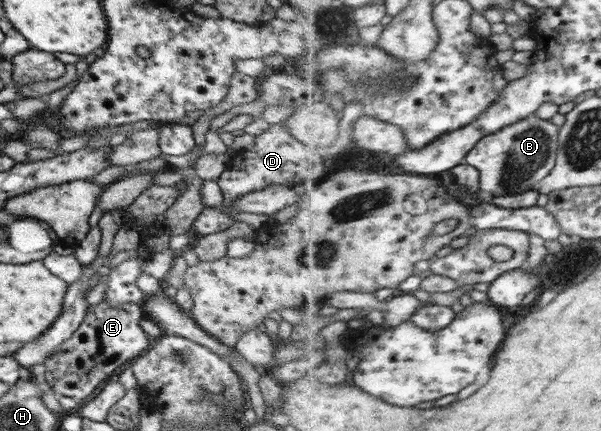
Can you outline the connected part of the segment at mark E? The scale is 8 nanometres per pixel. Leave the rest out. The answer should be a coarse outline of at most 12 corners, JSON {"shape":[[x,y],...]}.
{"shape":[[131,302],[89,306],[39,378],[82,403],[150,347]]}

